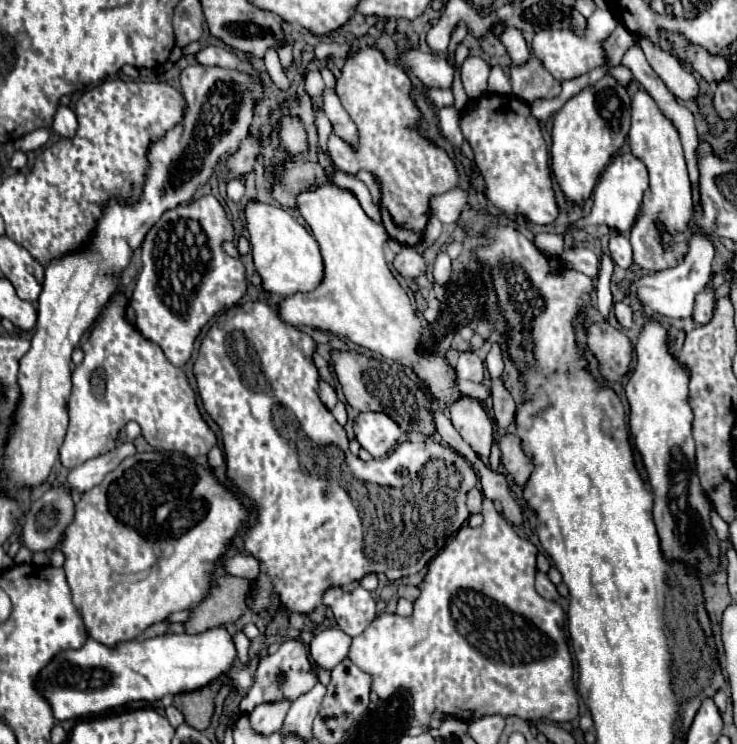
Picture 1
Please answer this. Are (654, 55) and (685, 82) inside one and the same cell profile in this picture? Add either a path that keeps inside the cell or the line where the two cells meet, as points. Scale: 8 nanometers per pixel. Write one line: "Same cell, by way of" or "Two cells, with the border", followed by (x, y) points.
Same cell, by way of (672, 69)

